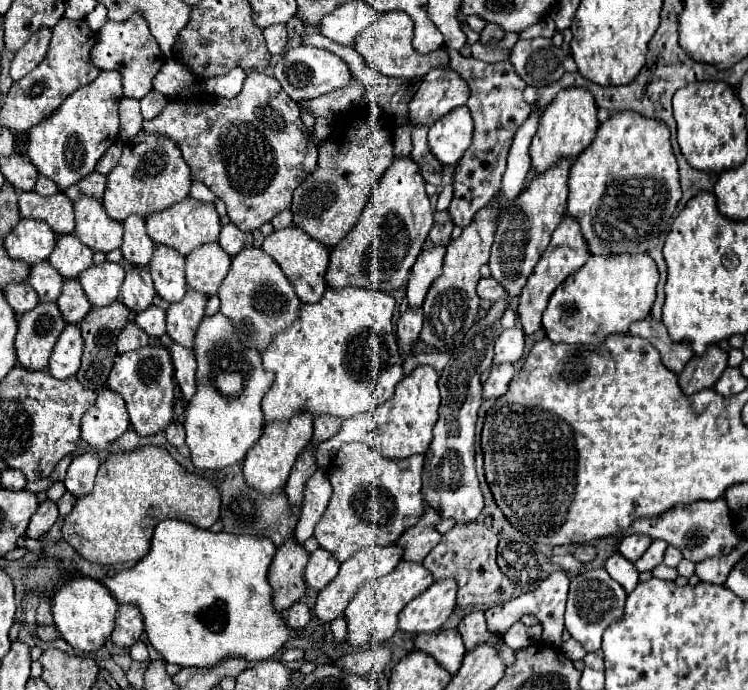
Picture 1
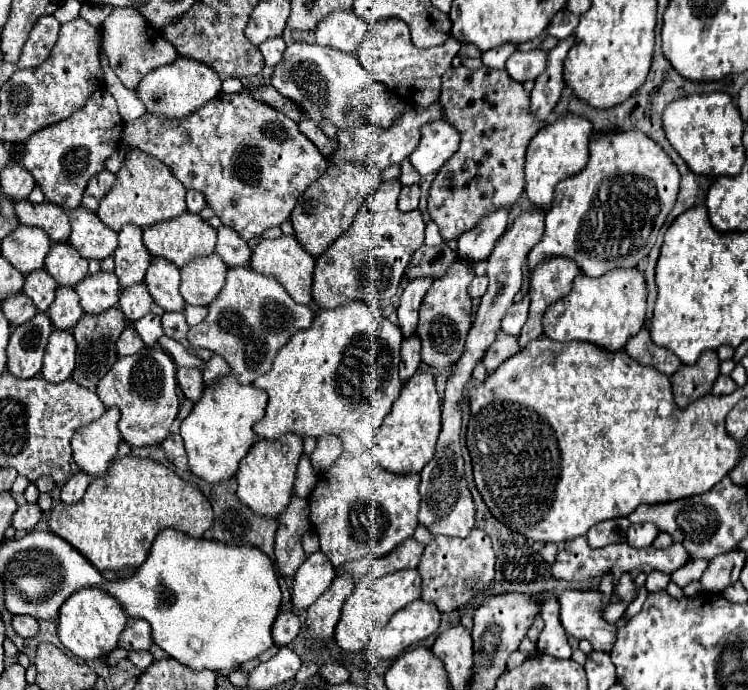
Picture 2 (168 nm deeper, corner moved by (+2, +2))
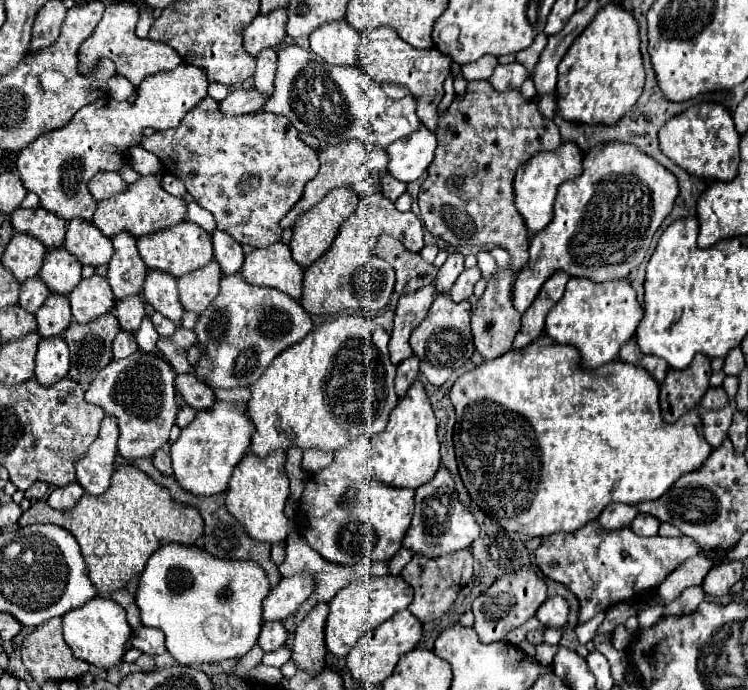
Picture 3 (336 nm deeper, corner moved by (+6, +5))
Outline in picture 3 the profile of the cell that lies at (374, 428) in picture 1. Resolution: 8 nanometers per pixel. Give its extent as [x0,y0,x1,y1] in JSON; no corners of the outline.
[373,380,439,488]

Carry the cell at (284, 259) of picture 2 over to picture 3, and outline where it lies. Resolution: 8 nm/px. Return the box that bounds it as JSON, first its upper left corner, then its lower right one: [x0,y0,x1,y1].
[241,242,303,300]

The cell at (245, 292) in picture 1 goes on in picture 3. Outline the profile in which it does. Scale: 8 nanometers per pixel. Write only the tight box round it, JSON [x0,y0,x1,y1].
[193,272,311,388]

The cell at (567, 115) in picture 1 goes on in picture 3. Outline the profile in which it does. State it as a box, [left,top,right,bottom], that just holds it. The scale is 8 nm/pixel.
[513,142,583,232]

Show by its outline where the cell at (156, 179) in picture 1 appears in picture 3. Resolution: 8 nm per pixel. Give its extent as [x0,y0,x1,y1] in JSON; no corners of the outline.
[93,174,187,238]

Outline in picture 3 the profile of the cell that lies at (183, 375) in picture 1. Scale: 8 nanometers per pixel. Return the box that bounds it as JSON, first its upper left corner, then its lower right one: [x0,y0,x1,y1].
[175,372,215,410]

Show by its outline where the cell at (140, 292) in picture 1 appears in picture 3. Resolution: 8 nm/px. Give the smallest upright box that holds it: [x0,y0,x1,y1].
[115,294,145,332]

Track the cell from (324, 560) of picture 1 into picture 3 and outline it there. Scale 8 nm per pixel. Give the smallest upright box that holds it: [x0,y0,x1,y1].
[263,572,315,620]

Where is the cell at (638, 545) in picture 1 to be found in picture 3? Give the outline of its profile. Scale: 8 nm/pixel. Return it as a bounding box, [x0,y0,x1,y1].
[629,514,659,536]

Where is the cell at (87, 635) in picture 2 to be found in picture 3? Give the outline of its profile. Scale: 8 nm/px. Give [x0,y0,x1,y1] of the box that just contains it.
[61,596,131,670]

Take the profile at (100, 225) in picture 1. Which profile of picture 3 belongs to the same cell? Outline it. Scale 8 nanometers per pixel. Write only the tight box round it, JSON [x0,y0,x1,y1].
[63,218,113,264]

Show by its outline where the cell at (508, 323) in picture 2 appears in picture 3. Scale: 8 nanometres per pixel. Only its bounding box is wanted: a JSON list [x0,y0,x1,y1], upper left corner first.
[513,142,677,314]

